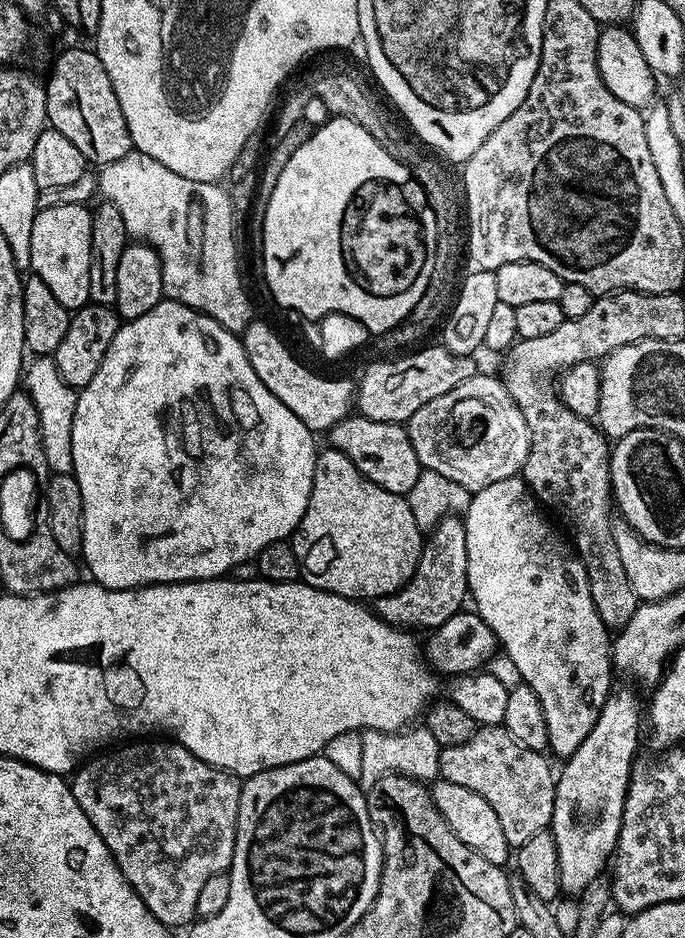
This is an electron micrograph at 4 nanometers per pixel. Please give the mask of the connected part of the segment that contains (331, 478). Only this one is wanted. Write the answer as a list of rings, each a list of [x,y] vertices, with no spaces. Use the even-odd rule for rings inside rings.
[[[331,446],[317,451],[310,502],[290,537],[303,583],[363,601],[363,596],[389,596],[416,573],[422,551],[422,530],[414,522],[405,497],[382,490]]]

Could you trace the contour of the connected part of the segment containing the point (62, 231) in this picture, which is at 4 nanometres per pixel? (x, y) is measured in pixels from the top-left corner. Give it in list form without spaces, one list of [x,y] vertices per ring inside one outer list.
[[[59,204],[41,208],[34,218],[30,239],[31,271],[53,292],[54,298],[69,310],[90,301],[91,211],[82,204]]]

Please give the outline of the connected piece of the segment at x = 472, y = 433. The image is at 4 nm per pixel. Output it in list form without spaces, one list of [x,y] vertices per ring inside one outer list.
[[[483,374],[466,378],[462,386],[426,402],[406,421],[406,427],[421,469],[458,482],[470,494],[517,475],[532,445],[526,418],[510,398],[503,379]]]

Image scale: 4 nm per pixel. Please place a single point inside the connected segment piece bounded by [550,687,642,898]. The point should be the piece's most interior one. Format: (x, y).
(591, 790)

